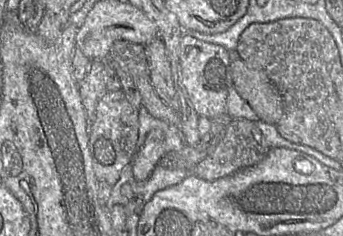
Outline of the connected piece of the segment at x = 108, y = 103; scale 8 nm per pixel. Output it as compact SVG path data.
M107 91L96 107L95 120L90 127L89 151L92 158L93 170L99 181L108 182L112 187L118 182L122 170L133 162L137 151L139 137L139 110L134 108L127 100L124 92Z

